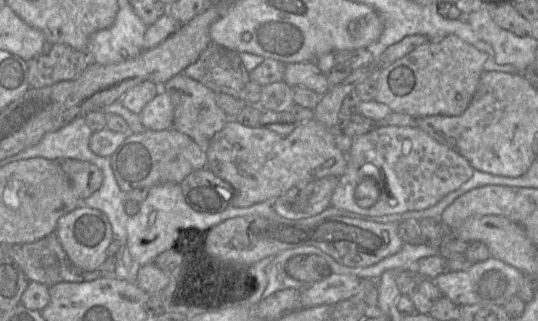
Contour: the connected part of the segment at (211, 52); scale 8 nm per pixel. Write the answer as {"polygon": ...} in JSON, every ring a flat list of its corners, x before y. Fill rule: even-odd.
{"polygon":[[210,43,199,58,183,72,188,77,202,83,215,93,225,93,239,99,244,86,251,81,239,52]]}

